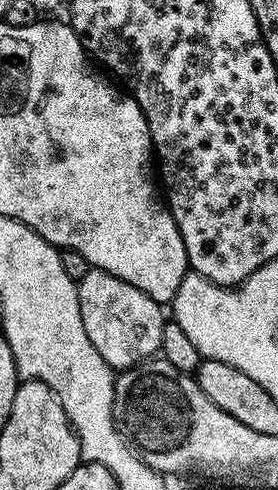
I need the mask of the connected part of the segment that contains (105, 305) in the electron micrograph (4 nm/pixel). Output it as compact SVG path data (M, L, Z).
M93 268L85 272L85 280L77 283L77 304L81 304L81 324L85 324L85 333L89 335L93 348L101 352L101 360L105 360L105 364L109 364L112 370L128 370L138 362L145 362L159 354L165 321L164 307L141 292L141 288L133 288L133 284L125 284L125 280L117 280L117 276Z

